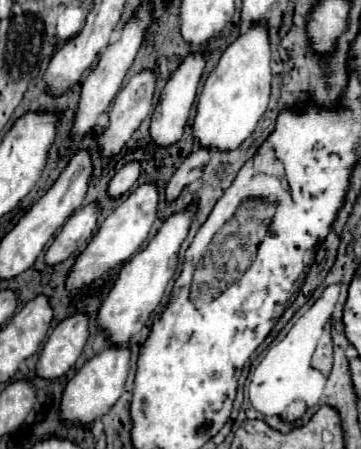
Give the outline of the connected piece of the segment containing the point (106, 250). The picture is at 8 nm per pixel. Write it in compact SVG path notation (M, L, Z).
M143 184L135 192L129 194L127 200L123 200L99 226L97 234L91 238L87 248L75 258L75 264L71 272L65 278L65 288L67 290L79 290L95 282L103 272L115 268L117 264L129 260L145 242L153 222L155 222L155 210L157 210L157 200L159 200L159 190L153 184Z

